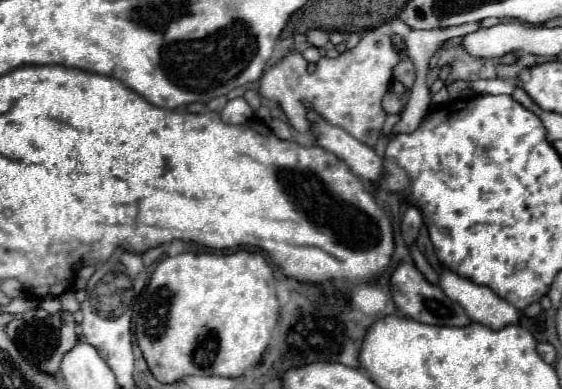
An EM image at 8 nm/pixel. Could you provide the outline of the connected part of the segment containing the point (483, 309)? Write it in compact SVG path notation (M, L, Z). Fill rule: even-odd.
M442 267L438 285L446 297L460 303L468 317L476 323L482 323L490 329L502 329L518 323L518 309L514 305L498 297L492 289L452 273L448 267Z

